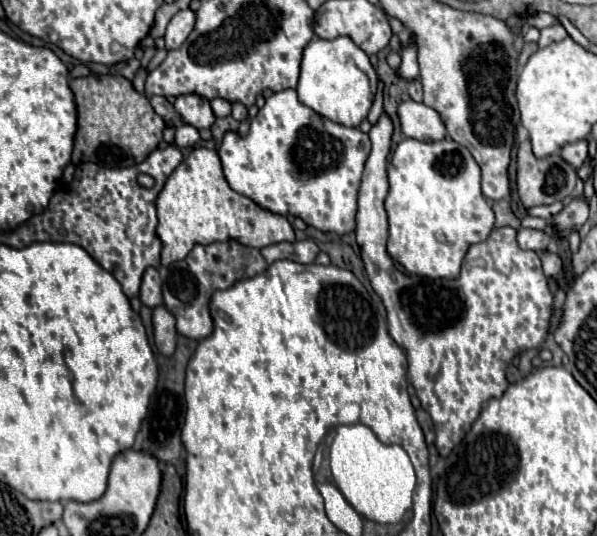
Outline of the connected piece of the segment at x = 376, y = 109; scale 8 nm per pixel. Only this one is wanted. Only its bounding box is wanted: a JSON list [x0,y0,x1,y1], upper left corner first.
[367,79,384,125]

